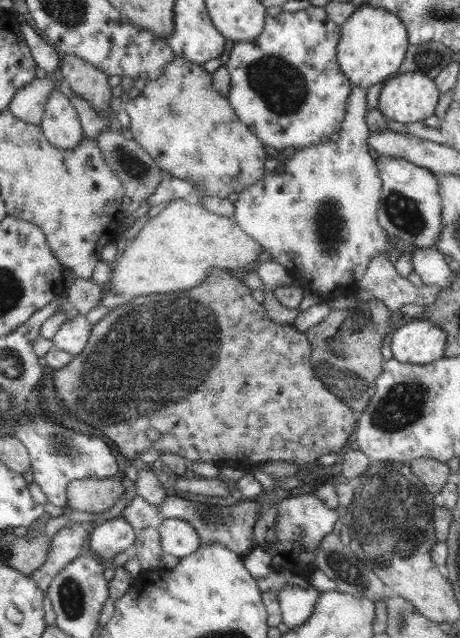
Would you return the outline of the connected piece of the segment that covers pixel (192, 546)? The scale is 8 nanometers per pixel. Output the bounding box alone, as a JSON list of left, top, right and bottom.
[157,518,200,560]

